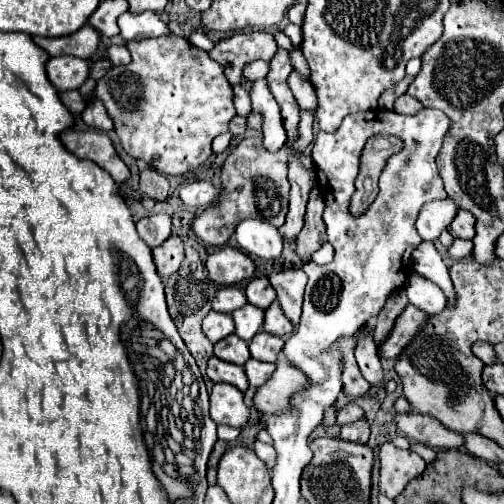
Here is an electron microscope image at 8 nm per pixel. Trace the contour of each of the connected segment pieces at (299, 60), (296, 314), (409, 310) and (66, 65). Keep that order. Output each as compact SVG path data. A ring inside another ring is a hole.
M300 48L292 50L290 56L292 56L292 66L294 66L300 74L304 74L304 76L308 78L308 76L310 76L310 72L308 72L308 64L306 64L306 60L304 60L304 56L302 56L302 52L300 52Z
M284 270L270 276L270 284L276 290L280 308L288 316L288 320L294 324L294 330L300 324L300 312L302 312L302 296L308 276L302 270Z
M408 304L402 310L402 314L396 318L394 328L390 330L388 338L378 346L380 358L396 358L396 354L404 350L408 340L416 336L416 332L422 328L424 322L426 322L426 314L420 312L416 306Z
M56 56L46 64L46 76L58 92L76 90L88 78L88 60L76 56Z

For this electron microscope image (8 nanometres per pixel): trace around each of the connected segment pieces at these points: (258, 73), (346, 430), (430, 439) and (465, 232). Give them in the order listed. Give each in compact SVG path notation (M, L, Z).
M256 60L256 62L244 66L244 78L248 78L248 80L260 80L266 74L268 74L268 62L264 62L264 60Z
M368 420L352 422L352 424L344 426L344 428L342 428L342 432L340 432L340 438L350 440L350 442L360 442L360 444L366 444L366 442L368 442L368 436L370 436Z
M418 412L408 414L394 414L394 422L398 430L408 436L410 440L416 440L424 446L430 446L434 450L438 448L460 448L462 436L458 432L448 430L442 422L438 422L432 416L424 416Z
M458 210L456 218L452 220L452 224L448 226L448 232L454 238L462 238L462 240L472 240L474 238L474 216L466 210Z

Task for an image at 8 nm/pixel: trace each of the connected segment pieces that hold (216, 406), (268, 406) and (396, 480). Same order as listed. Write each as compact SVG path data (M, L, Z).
M214 384L210 392L210 416L216 424L228 424L244 428L250 418L250 408L244 404L244 396L230 384Z
M280 358L276 364L276 372L268 380L268 384L260 386L254 396L256 410L264 416L280 414L286 408L288 398L306 386L304 382L306 376L294 366L290 366L284 358Z
M390 442L380 446L380 482L378 488L388 498L396 498L406 484L424 472L426 462L412 450L400 450Z

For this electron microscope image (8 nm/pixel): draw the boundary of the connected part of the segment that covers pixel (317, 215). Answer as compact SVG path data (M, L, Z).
M316 186L310 192L304 228L296 238L296 252L300 254L300 258L304 262L308 262L310 254L326 242L326 226L324 226L324 220L322 220L322 212L324 212L324 198L322 198L320 188Z

